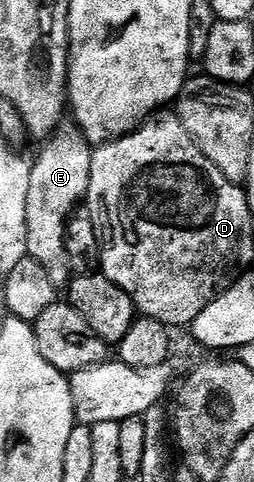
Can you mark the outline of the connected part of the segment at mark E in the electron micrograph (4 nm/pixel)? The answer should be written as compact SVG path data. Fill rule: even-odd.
M75 125L57 127L55 135L41 146L45 147L41 149L40 156L34 159L30 173L30 194L26 197L27 258L38 261L38 265L46 269L46 277L50 277L57 289L67 288L70 282L64 241L68 221L88 197L94 147L88 144L87 138L89 136Z

